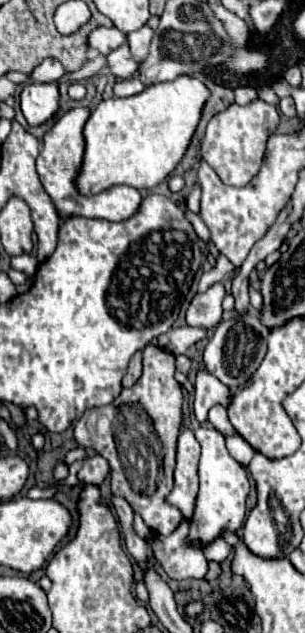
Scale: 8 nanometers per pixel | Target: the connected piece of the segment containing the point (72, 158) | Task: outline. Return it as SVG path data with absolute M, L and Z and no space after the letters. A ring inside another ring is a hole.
M75 107L75 109L69 109L67 113L63 113L55 121L55 125L43 137L43 147L37 157L37 173L59 215L123 221L125 217L131 217L137 211L137 205L141 203L141 195L137 189L127 187L127 185L117 185L117 187L111 187L111 189L91 195L91 197L81 195L77 189L77 175L83 167L83 153L85 153L83 127L89 119L89 113L91 113L89 107Z

